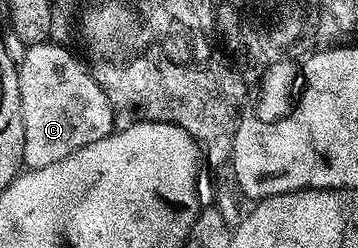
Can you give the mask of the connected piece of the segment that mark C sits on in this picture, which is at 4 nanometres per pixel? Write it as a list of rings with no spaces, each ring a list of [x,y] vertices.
[[[53,41],[35,43],[27,46],[22,55],[22,61],[17,64],[16,78],[20,89],[20,109],[24,121],[24,153],[22,162],[29,170],[44,169],[44,165],[52,165],[81,147],[92,145],[115,130],[114,110],[104,97],[100,85],[90,76],[89,70],[80,62],[67,47],[60,47]]]

